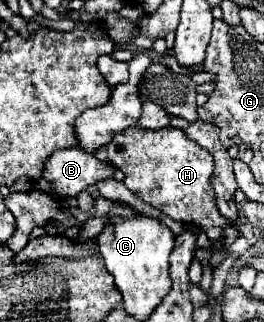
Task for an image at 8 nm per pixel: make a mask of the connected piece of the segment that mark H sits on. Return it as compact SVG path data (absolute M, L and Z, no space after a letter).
M139 126L127 128L113 136L107 144L109 162L115 164L123 174L123 184L149 206L181 224L195 224L209 236L213 244L235 244L241 236L231 220L221 216L215 204L215 192L211 186L213 156L197 142L189 140L179 128L145 130Z

